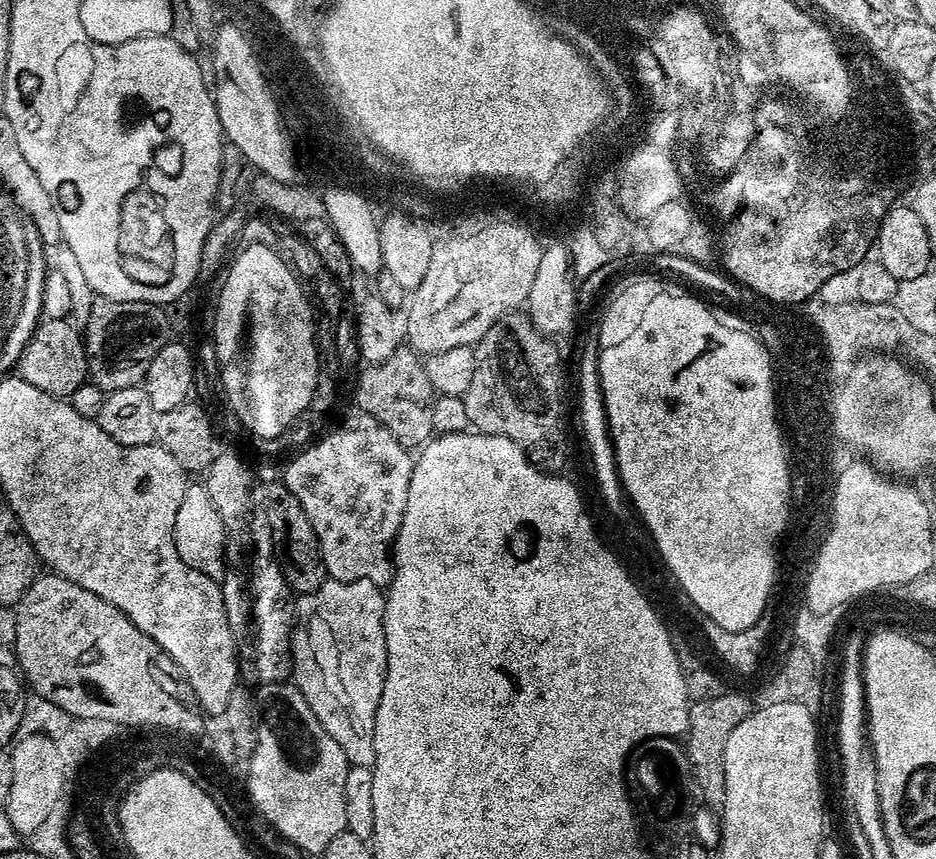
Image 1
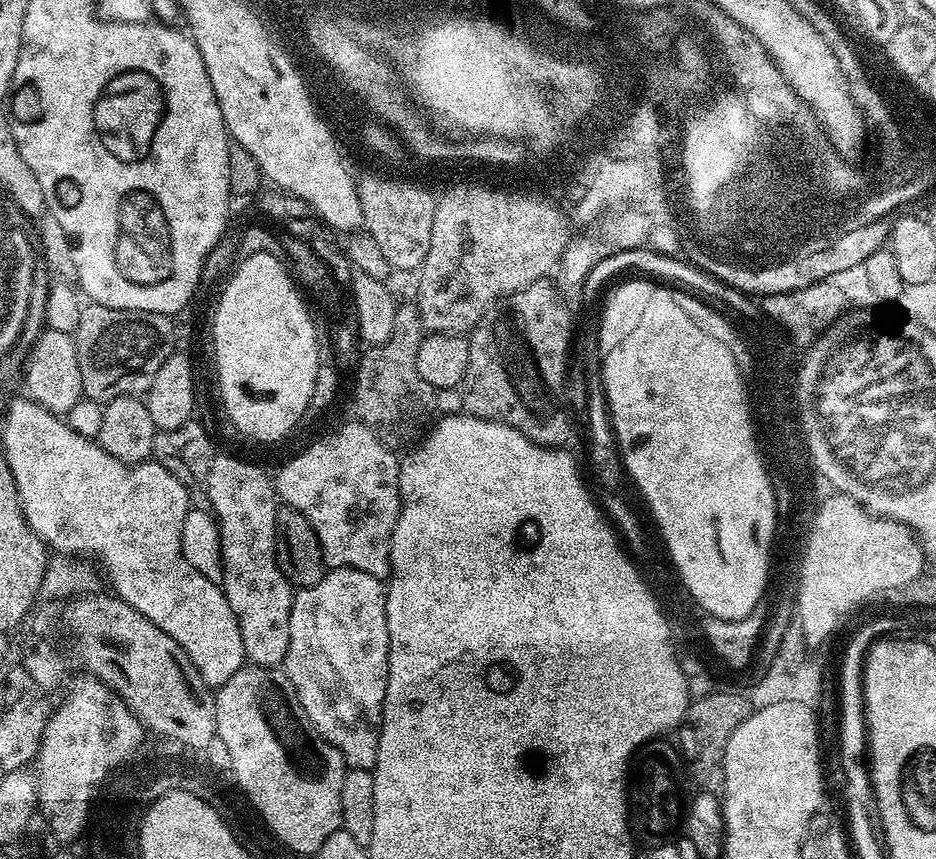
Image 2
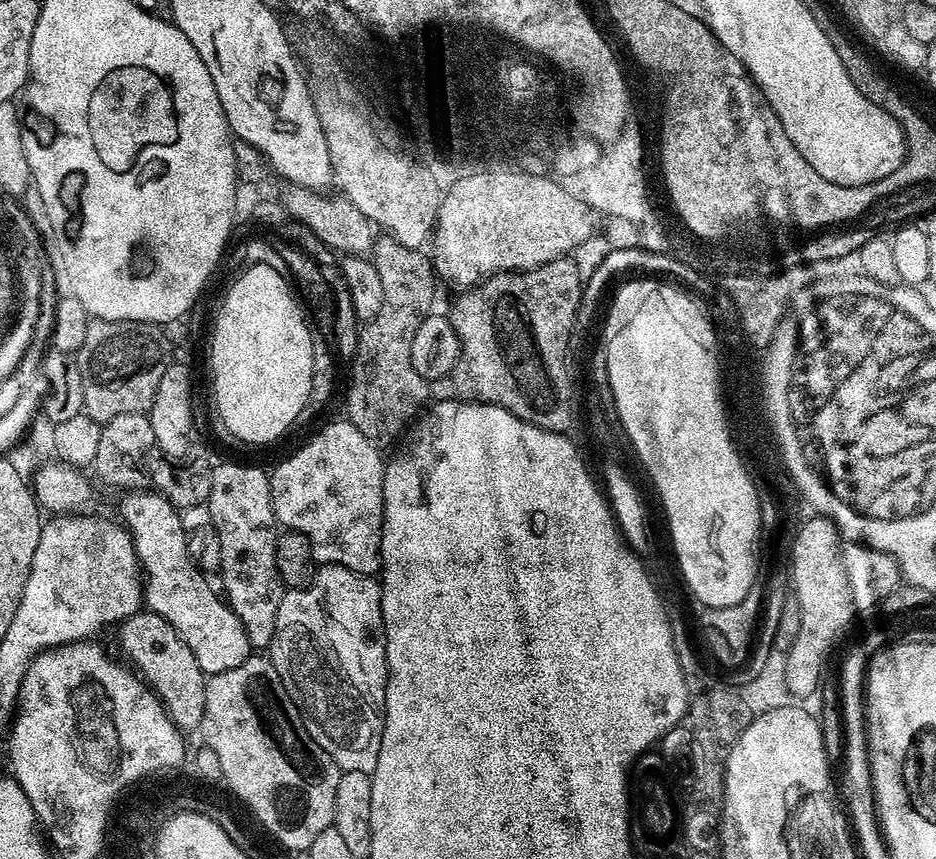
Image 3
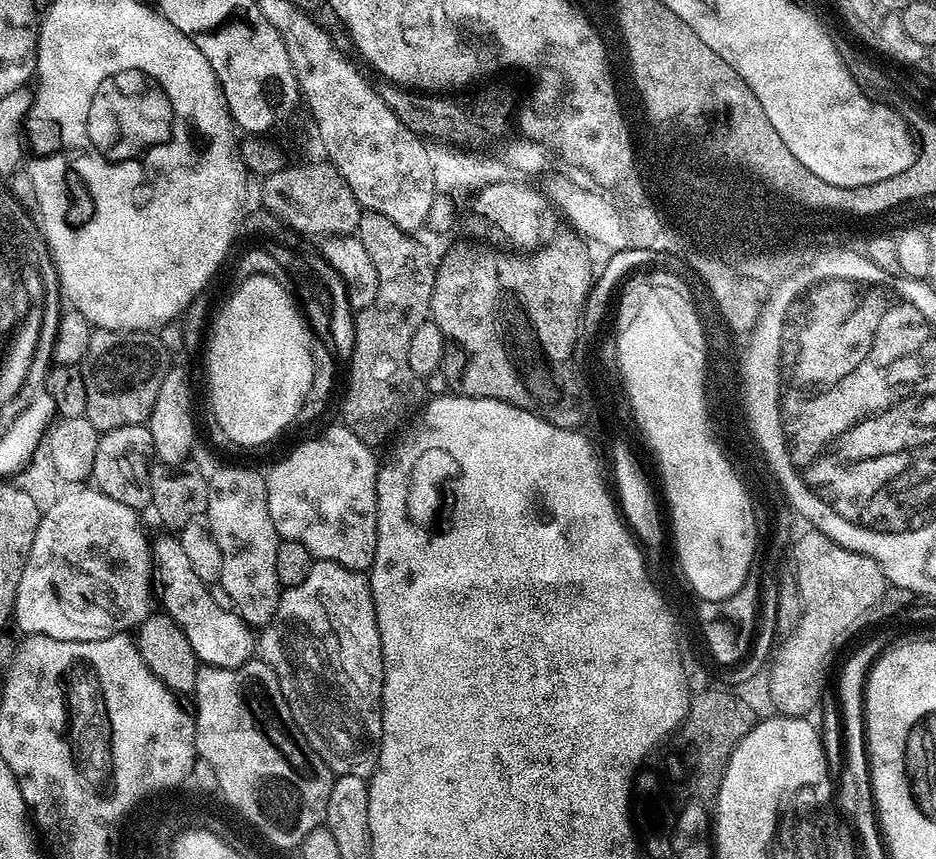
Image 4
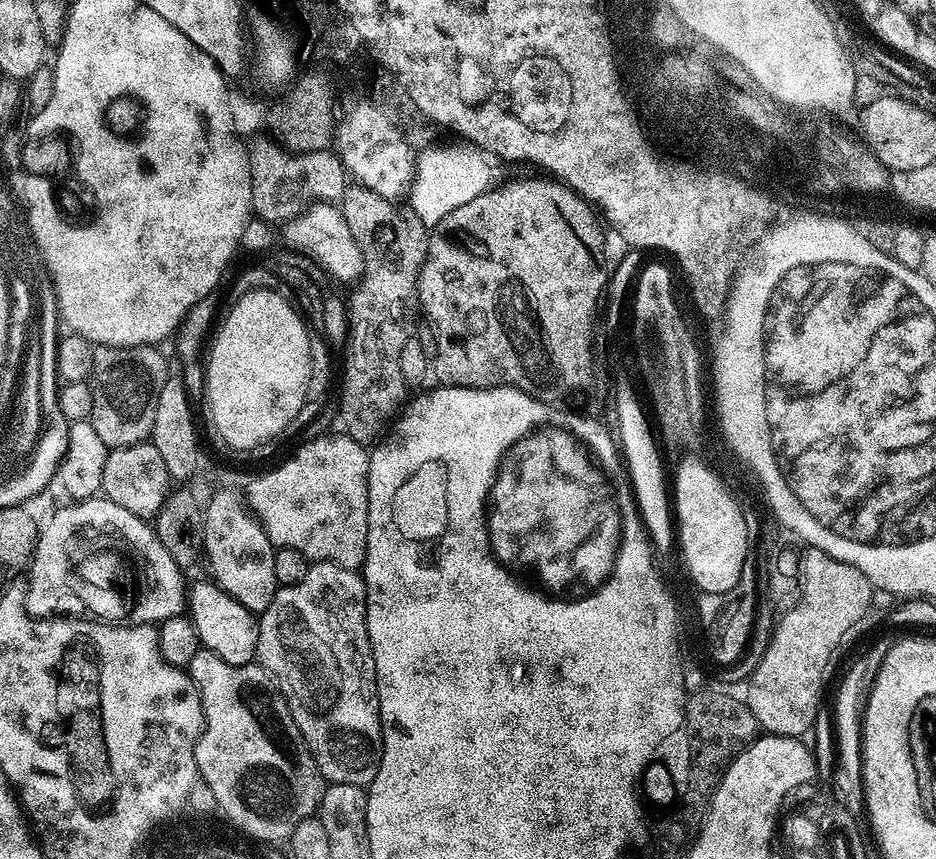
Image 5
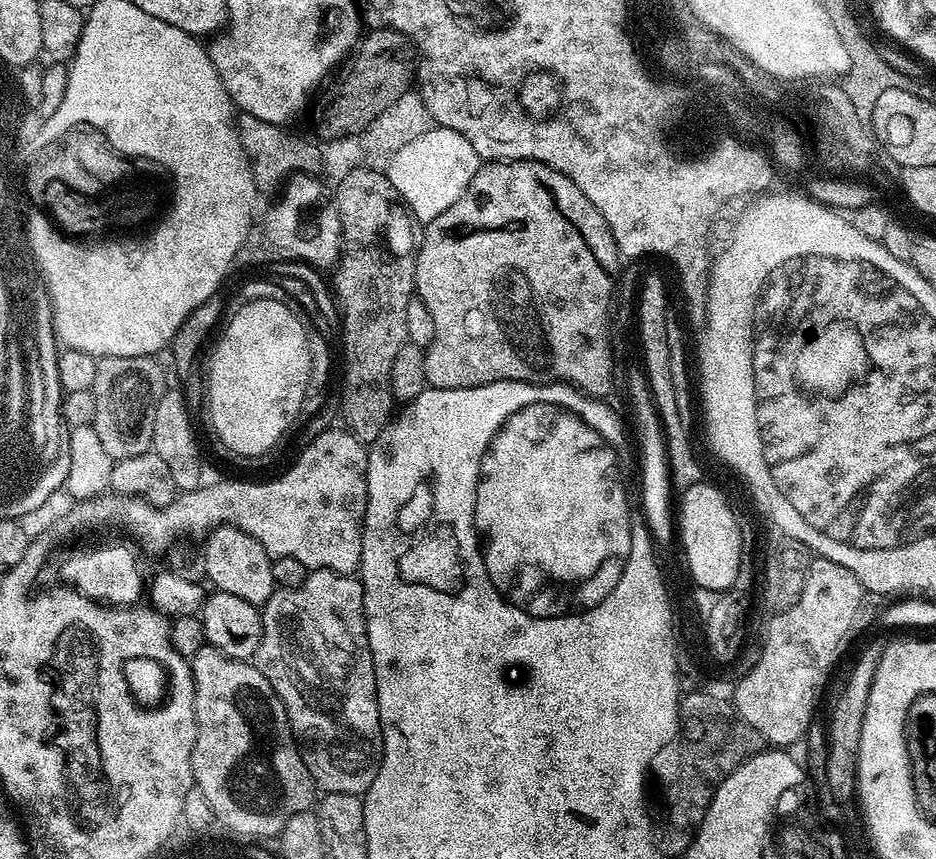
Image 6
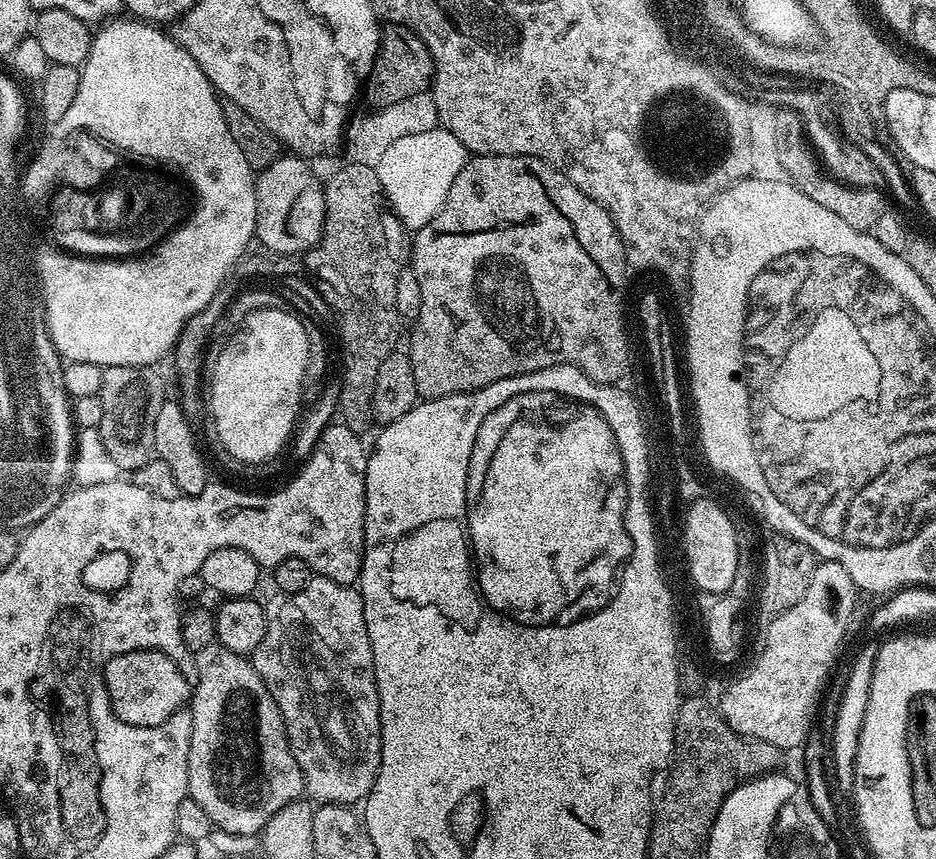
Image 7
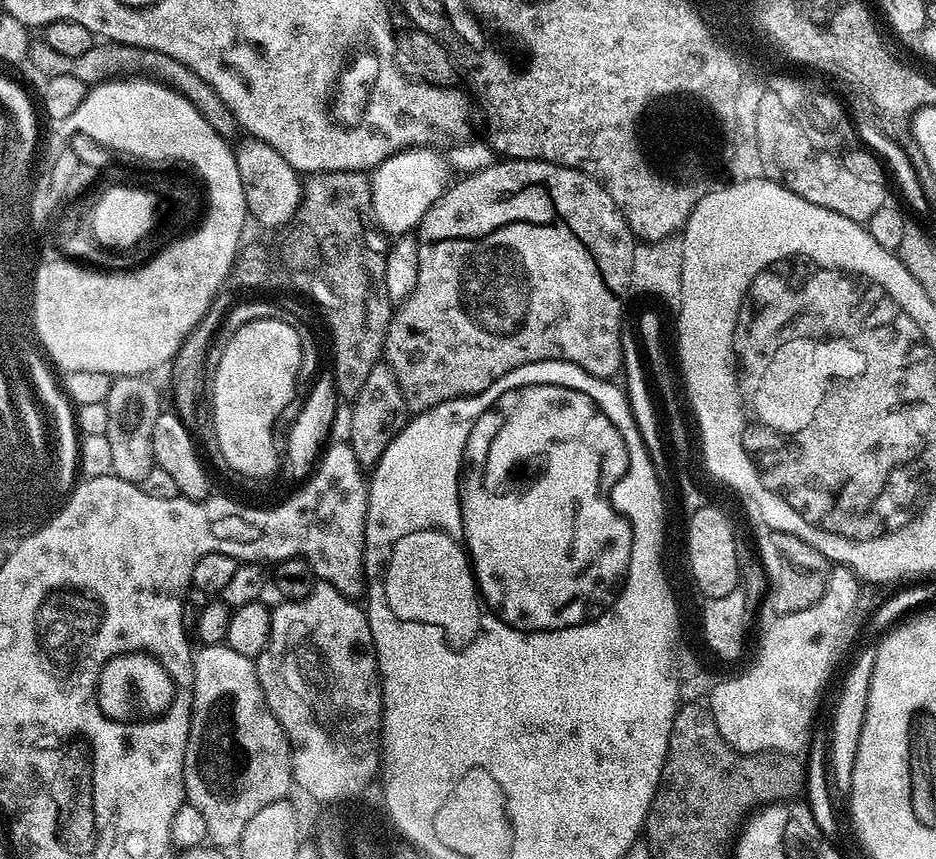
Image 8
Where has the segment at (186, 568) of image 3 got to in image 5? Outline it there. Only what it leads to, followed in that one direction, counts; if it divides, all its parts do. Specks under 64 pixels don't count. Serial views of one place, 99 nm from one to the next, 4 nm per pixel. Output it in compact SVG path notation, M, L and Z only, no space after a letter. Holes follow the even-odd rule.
M211 579L196 580L186 592L186 612L201 645L207 651L218 654L222 662L250 664L257 659L258 630L257 617L246 606L242 606L230 594L226 594Z

